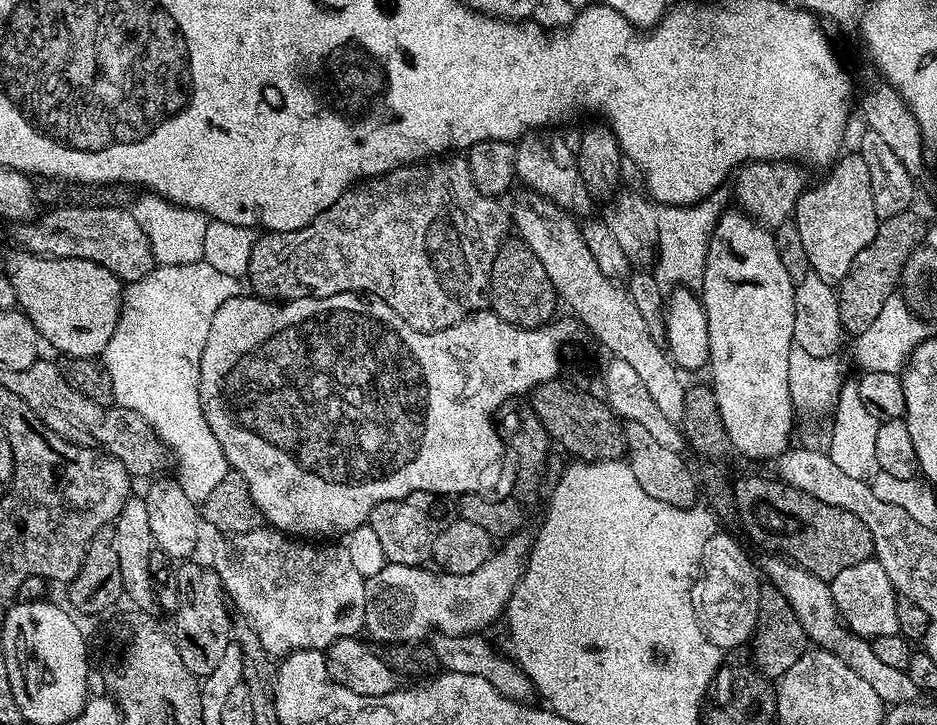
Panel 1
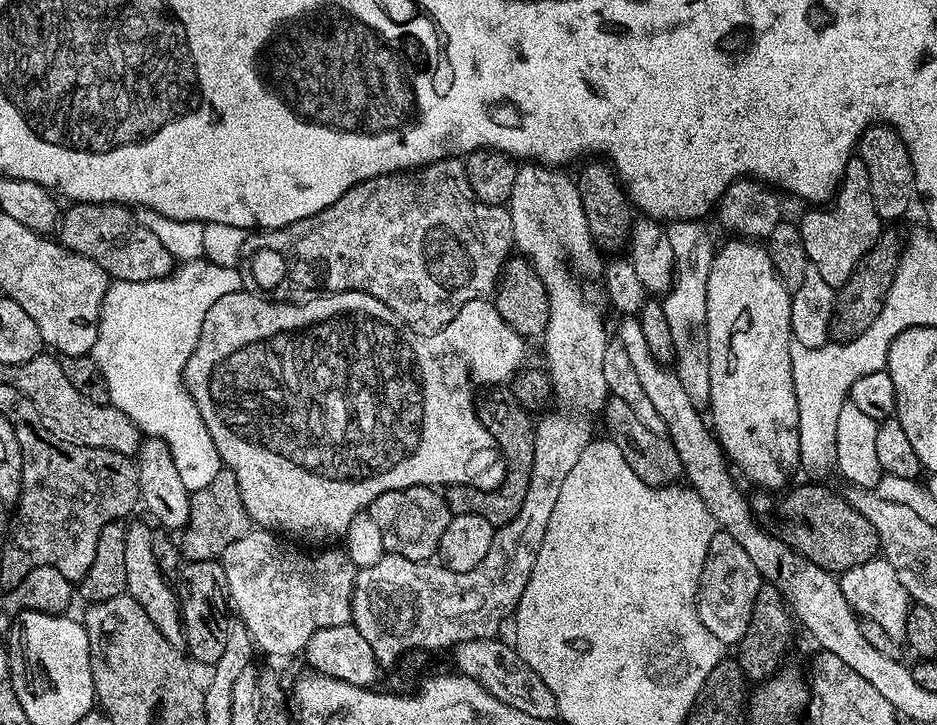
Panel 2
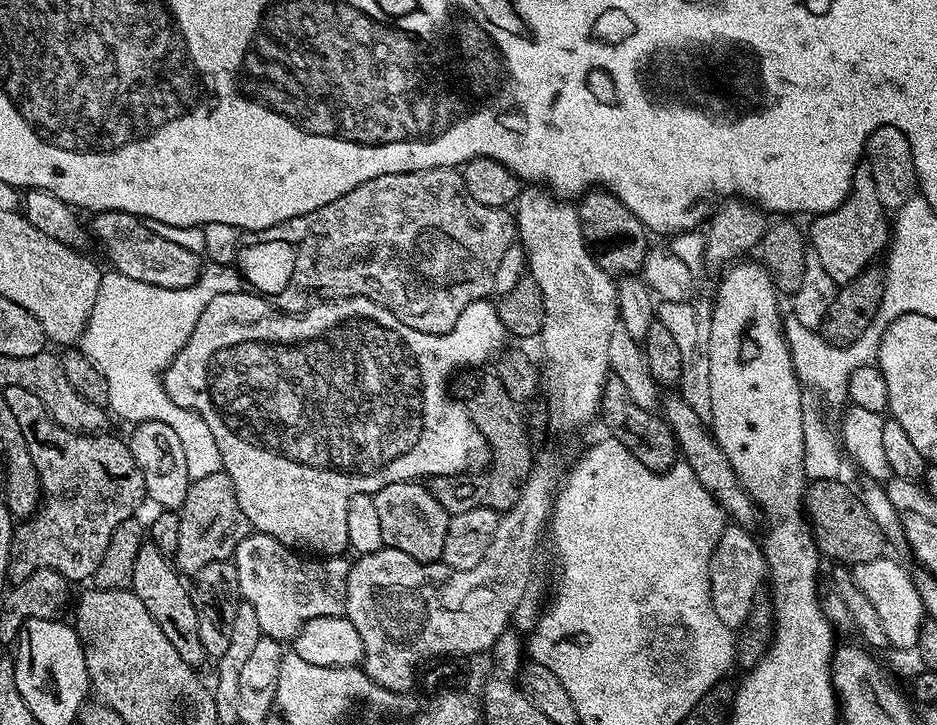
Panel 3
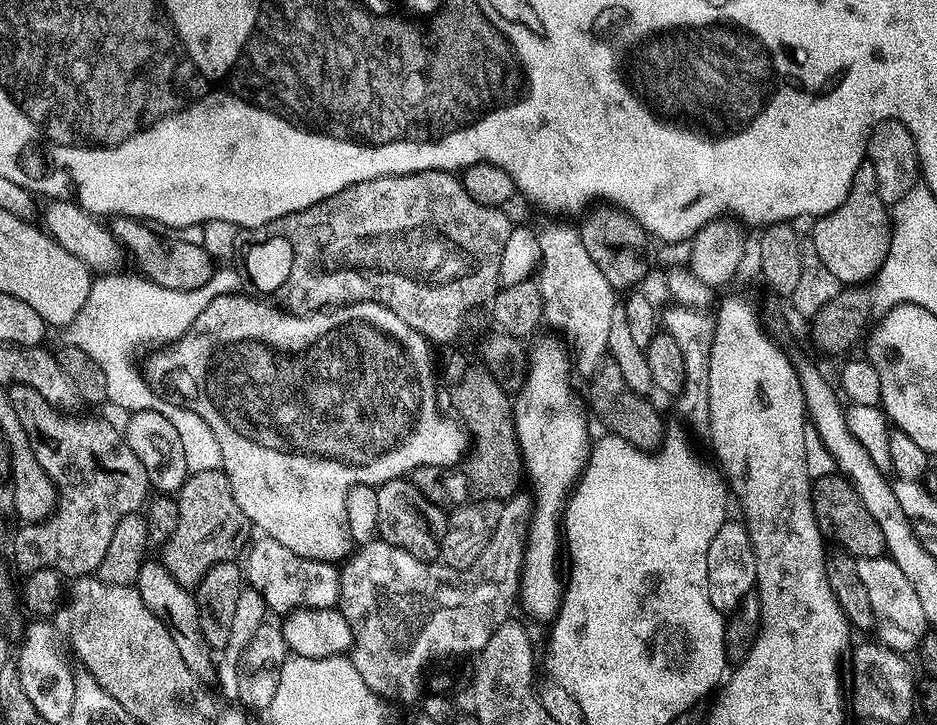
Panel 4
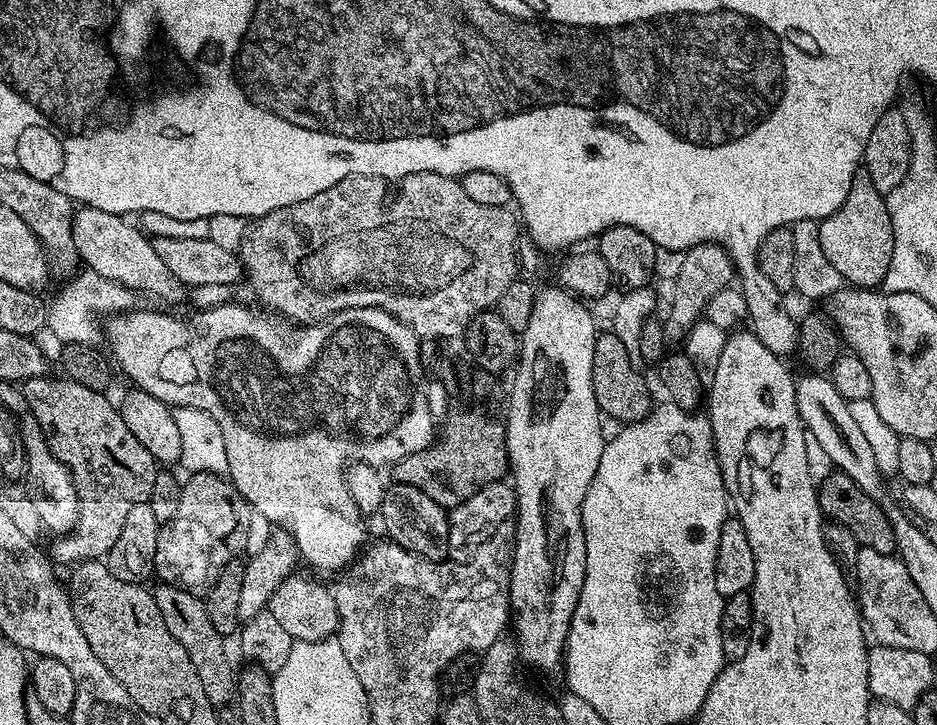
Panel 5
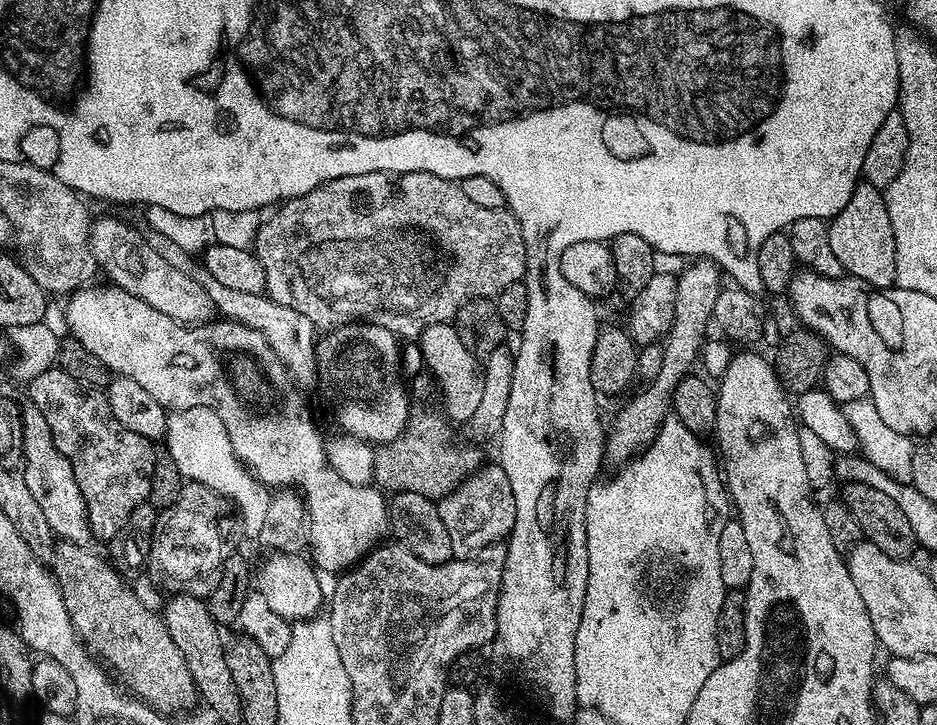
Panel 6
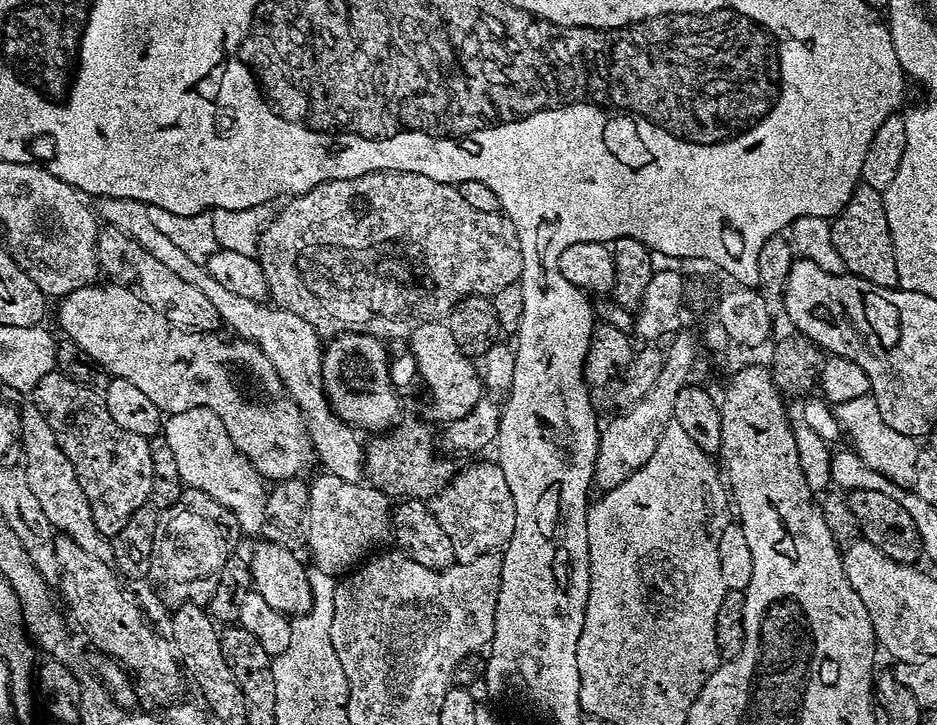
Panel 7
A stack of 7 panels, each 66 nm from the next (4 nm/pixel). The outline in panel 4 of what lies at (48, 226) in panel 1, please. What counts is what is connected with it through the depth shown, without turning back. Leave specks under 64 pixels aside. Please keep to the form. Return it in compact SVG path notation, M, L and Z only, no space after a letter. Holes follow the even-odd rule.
M118 216L111 221L112 234L124 240L136 251L140 264L144 267L143 275L158 286L169 287L170 290L192 291L206 286L214 273L214 259L204 249L203 244L170 240L167 235L153 230L147 223L130 216ZM124 239L124 240L123 240Z

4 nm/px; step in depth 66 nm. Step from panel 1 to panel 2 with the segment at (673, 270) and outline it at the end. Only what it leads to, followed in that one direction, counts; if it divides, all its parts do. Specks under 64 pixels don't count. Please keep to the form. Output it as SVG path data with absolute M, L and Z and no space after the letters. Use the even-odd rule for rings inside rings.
M703 219L678 220L667 225L670 247L676 259L676 274L671 288L663 297L662 303L666 322L670 326L670 334L674 334L676 343L675 374L683 384L695 386L700 390L708 386L708 362L706 359L706 348L703 343L696 344L692 336L692 328L688 324L696 324L707 321L706 310L706 286L710 278L710 266L712 259L716 256L717 241L712 241L712 232L704 225Z

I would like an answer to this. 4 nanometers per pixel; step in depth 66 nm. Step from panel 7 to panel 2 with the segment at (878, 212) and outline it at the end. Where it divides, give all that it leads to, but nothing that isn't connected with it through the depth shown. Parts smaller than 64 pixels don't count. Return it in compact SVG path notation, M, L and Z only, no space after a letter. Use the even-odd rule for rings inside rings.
M858 158L849 160L844 179L827 207L812 206L809 209L809 212L798 220L802 246L806 246L809 265L816 268L818 274L822 274L826 282L830 282L832 288L839 290L852 277L852 271L856 269L860 259L875 246L882 231L880 215L878 210L874 210L866 162Z

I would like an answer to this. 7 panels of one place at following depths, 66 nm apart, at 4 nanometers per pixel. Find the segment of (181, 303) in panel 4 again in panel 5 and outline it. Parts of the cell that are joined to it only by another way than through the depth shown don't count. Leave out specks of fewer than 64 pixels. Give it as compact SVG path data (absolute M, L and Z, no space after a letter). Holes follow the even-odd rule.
M83 269L49 303L47 328L54 331L65 344L97 345L102 338L102 326L98 324L97 314L110 316L135 307L133 289L125 287L116 280L102 278L97 271Z

